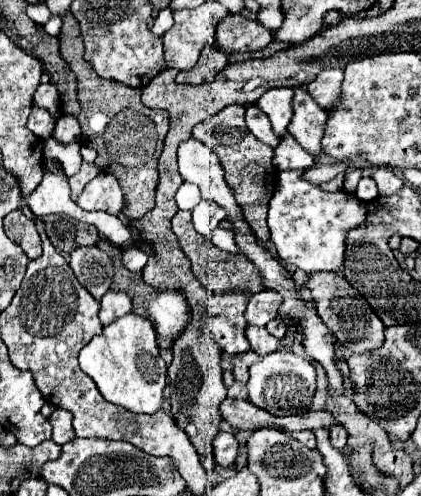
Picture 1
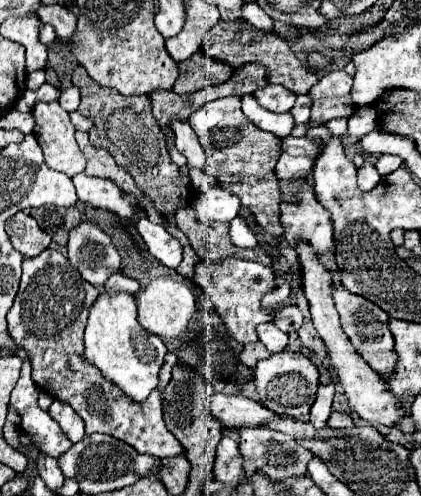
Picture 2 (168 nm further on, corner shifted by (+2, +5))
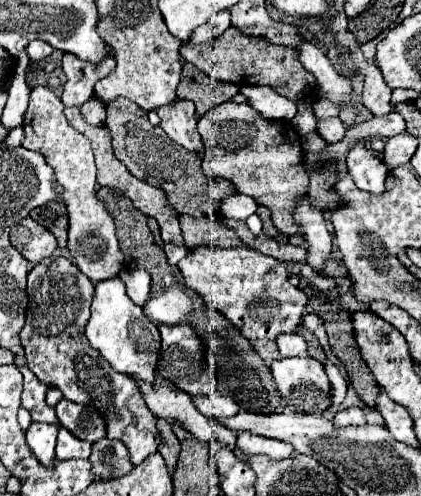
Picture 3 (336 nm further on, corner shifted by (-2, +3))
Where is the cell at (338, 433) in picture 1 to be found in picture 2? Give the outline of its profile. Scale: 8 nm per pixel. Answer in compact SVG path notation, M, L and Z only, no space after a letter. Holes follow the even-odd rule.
M332 412L332 416L328 418L328 426L330 428L346 428L346 426L352 426L352 416L346 414L346 412Z

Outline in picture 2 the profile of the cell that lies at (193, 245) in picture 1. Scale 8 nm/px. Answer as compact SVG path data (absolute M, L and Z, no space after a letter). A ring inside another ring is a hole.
M186 208L178 210L176 214L176 226L186 234L190 240L190 246L198 254L198 258L208 258L208 260L220 260L226 256L236 256L244 260L254 260L260 264L272 266L272 258L262 250L262 248L238 248L230 240L230 224L228 222L214 222L210 226L202 224L196 218L196 210Z

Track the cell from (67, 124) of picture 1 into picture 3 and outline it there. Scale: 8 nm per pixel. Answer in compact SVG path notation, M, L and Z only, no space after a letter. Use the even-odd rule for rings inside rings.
M62 54L62 68L68 78L68 82L64 84L62 102L66 106L82 106L92 96L94 84L104 78L102 74L112 72L114 60L104 58L98 66L94 66L92 62L80 60L74 54Z

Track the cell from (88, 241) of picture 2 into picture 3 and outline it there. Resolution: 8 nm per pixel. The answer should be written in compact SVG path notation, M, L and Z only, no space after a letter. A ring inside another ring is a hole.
M34 86L30 92L30 106L24 120L24 148L40 152L46 156L46 162L54 168L56 182L64 188L62 200L68 208L70 226L68 226L68 250L76 260L76 266L86 274L92 284L118 276L124 264L124 254L118 246L114 234L114 222L108 216L104 204L98 204L96 192L96 164L90 140L76 132L64 118L62 100L48 86Z

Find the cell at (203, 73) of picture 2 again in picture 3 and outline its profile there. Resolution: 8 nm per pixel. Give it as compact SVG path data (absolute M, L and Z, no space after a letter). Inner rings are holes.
M190 62L182 64L182 80L178 84L178 98L188 98L196 104L198 118L208 112L214 104L222 104L232 100L238 94L238 86L232 82L212 80L206 72L200 72Z

